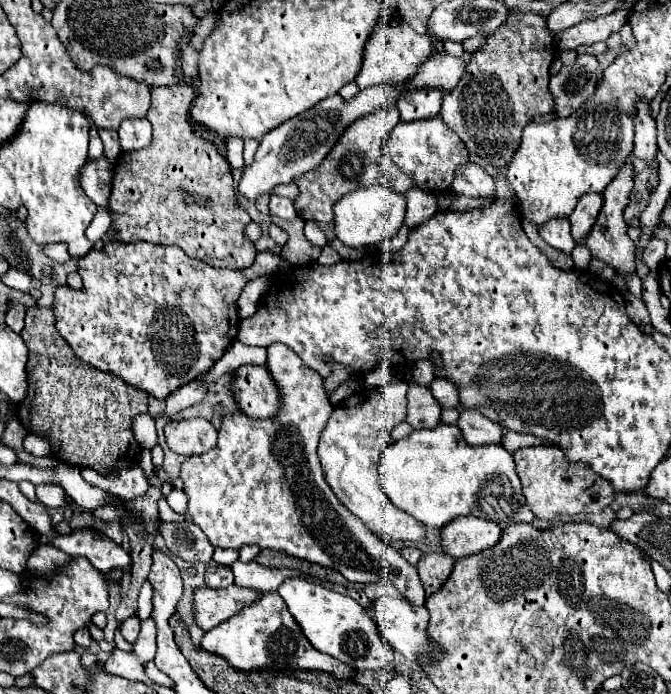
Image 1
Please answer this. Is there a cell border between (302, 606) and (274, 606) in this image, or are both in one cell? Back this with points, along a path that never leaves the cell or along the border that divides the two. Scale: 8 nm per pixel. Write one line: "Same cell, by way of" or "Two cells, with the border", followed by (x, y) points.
Two cells, with the border (276, 591), (285, 601), (292, 617), (299, 623), (303, 634), (314, 646), (314, 649), (328, 655)

